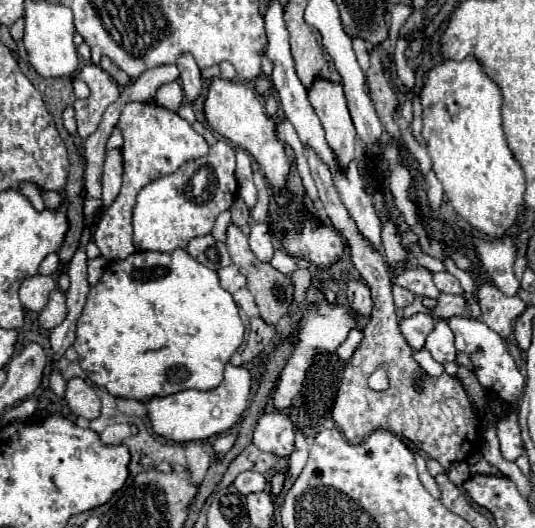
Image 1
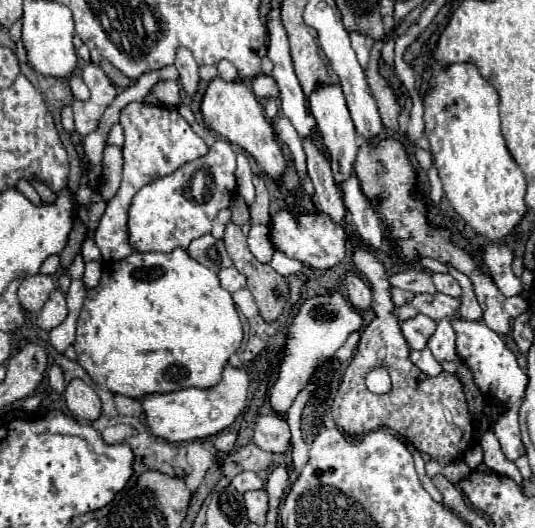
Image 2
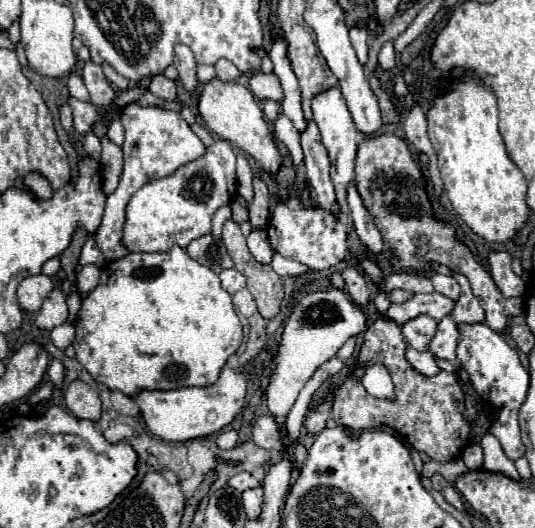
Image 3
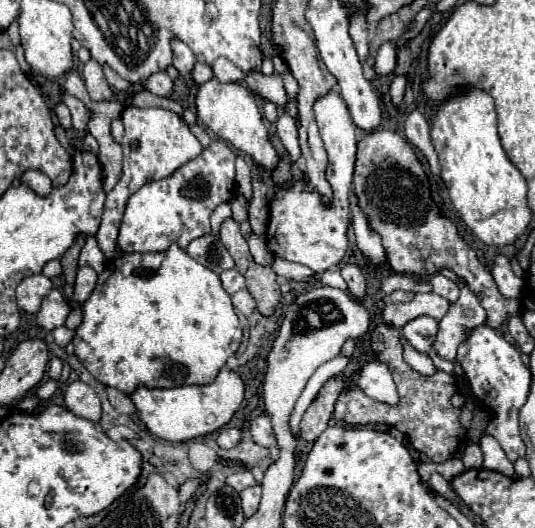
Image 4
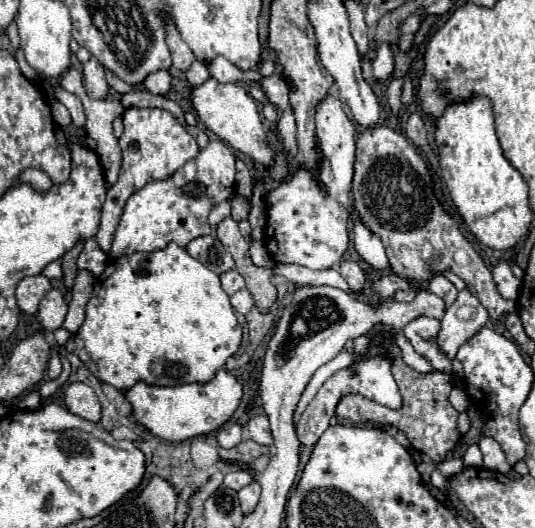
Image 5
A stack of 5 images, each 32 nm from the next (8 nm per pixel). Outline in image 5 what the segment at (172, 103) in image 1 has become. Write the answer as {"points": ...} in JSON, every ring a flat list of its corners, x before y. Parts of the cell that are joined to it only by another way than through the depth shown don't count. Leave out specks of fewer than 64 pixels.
{"points":[[158,70,152,72,146,80,144,80,146,90,150,90,152,94,166,94,170,90,170,72,168,70]]}

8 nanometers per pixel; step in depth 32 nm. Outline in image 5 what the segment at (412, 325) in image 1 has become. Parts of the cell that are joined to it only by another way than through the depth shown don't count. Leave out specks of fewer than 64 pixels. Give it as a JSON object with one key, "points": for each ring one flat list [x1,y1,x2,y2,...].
{"points":[[420,316,420,318,412,320,410,324,406,324,402,332,410,340,414,350,420,356,424,356,436,372,444,372,444,374,452,376,452,362,448,360,448,356,440,350,438,342,436,342,438,332,440,332,440,320]]}

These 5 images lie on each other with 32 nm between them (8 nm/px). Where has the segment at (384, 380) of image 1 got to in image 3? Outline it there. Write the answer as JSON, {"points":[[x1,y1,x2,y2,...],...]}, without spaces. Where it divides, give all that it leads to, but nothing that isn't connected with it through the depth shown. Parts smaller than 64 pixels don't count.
{"points":[[372,364,366,366,362,378,360,378,362,386,366,388,366,392,374,398,382,398,382,400,394,400,394,384,390,378,390,372,386,366,382,364]]}

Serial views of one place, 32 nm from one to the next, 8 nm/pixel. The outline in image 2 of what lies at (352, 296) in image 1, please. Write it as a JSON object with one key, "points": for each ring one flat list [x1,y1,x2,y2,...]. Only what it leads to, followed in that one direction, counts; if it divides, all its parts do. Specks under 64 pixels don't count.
{"points":[[352,270,346,272,346,290,348,290,348,300,354,308,358,310,368,310,372,302,372,290,366,286,366,282]]}

